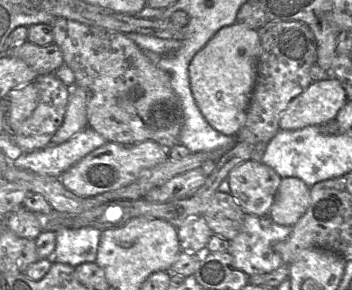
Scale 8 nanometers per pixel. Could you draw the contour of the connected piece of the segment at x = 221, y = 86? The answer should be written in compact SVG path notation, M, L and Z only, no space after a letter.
M235 22L219 29L189 64L190 86L201 113L214 129L225 135L235 137L245 121L260 53L258 31Z

